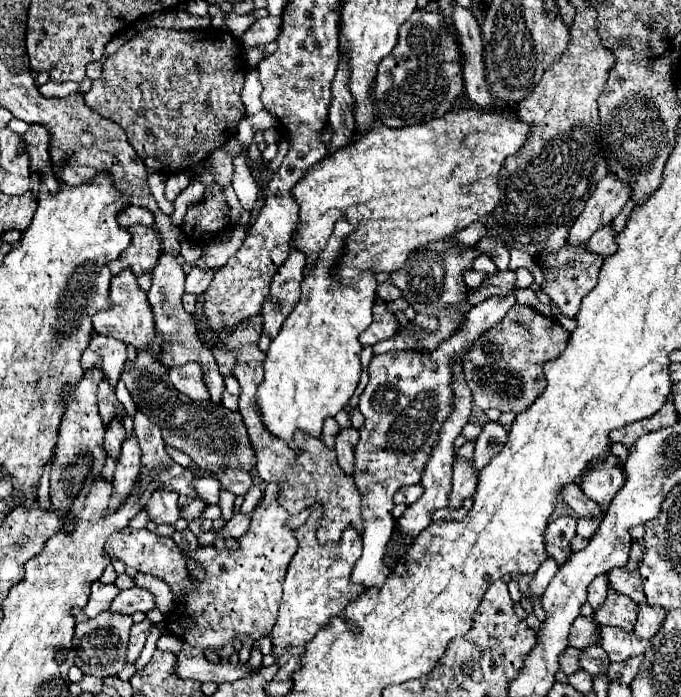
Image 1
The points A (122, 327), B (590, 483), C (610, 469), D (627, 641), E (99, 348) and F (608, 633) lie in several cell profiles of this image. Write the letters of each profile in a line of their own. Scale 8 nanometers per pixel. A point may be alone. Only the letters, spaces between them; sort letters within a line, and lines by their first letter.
A
B C
D F
E

